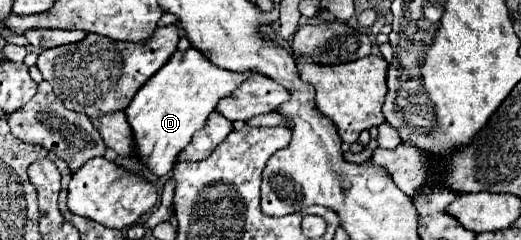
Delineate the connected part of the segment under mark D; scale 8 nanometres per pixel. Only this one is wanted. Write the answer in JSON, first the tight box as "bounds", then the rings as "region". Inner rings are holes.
{"bounds":[124,48,254,178],"region":[[[194,48],[176,52],[170,62],[136,92],[136,96],[124,110],[134,136],[132,154],[136,154],[136,158],[158,178],[166,176],[172,170],[180,150],[184,150],[184,146],[188,146],[188,142],[192,140],[192,134],[204,126],[206,118],[216,108],[216,102],[232,94],[232,90],[236,90],[240,82],[244,82],[244,78],[252,74],[254,72],[236,74],[220,70]]]}

